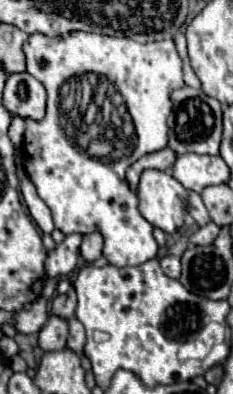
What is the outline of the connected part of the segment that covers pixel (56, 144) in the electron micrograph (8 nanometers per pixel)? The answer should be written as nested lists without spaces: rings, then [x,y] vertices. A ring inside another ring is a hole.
[[[73,31],[67,37],[45,37],[41,33],[29,35],[25,43],[27,57],[27,73],[37,77],[47,89],[47,115],[43,121],[35,123],[31,119],[25,121],[25,171],[37,187],[37,195],[45,201],[45,205],[53,213],[55,227],[63,233],[91,233],[99,231],[105,239],[103,257],[115,267],[139,265],[157,255],[157,241],[153,239],[153,225],[141,217],[137,209],[137,195],[129,191],[125,181],[125,171],[131,163],[135,163],[141,155],[159,151],[167,147],[167,117],[171,113],[171,91],[183,87],[183,63],[175,49],[173,39],[155,41],[151,45],[135,43],[133,39],[107,37],[97,33]],[[91,75],[97,91],[105,91],[103,97],[109,101],[113,97],[113,111],[121,115],[121,141],[109,143],[105,139],[105,131],[99,133],[99,125],[93,121],[85,121],[83,111],[83,77]]]

